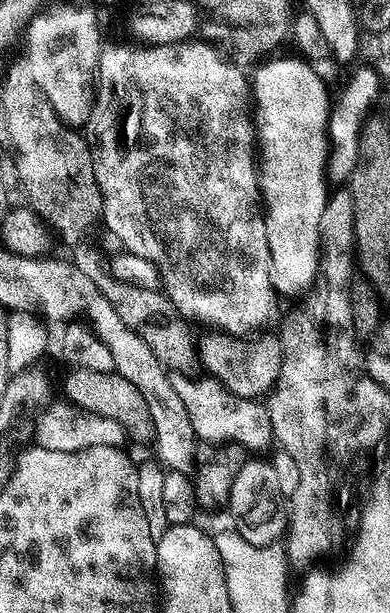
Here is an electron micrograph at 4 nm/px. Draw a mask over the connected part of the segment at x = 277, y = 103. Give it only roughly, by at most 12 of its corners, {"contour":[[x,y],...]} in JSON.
{"contour":[[307,60],[251,74],[272,285],[320,267],[330,97]]}

